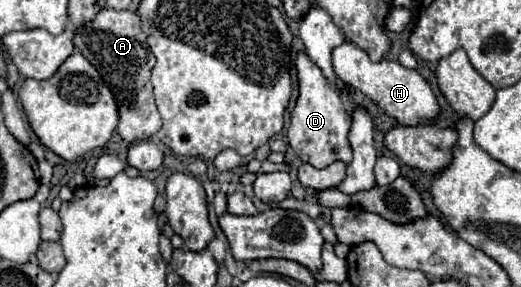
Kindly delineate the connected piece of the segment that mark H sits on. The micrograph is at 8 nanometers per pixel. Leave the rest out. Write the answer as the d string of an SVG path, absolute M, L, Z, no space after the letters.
M344 42L334 50L334 70L336 74L358 88L364 96L368 96L374 104L378 104L380 110L384 110L390 118L394 118L398 124L404 126L420 126L420 124L434 124L434 120L440 114L440 104L430 90L428 82L410 68L400 66L398 62L392 60L382 60L382 62L372 62L364 50L358 46L352 46L350 42Z

